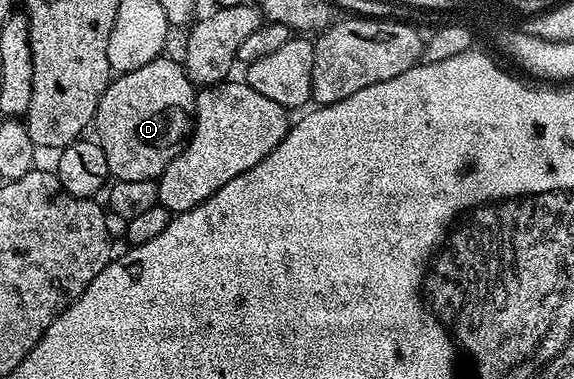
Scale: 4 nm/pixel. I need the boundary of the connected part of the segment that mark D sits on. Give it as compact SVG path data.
M163 55L144 63L144 67L136 67L136 71L119 73L111 80L94 112L92 129L98 132L96 140L104 151L104 159L108 159L111 178L154 181L190 140L195 120L196 86L181 60L173 61L169 55Z

